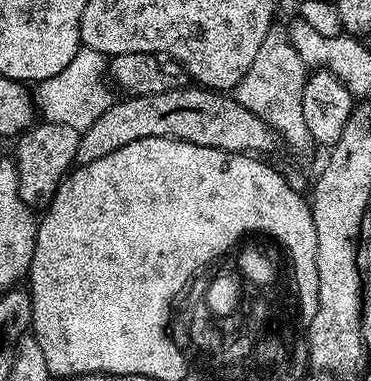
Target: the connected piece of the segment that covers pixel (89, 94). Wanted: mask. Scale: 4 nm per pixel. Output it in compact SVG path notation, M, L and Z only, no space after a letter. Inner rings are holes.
M82 45L62 72L40 80L34 89L34 103L41 118L48 123L69 125L78 132L91 127L114 102L106 82L107 60L107 56Z

